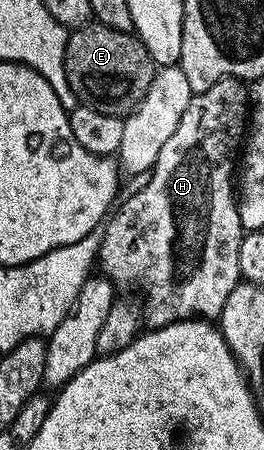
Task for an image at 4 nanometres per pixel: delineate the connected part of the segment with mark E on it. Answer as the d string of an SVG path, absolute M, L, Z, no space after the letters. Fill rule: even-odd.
M90 24L76 27L66 37L65 71L67 84L71 84L78 103L99 112L124 116L137 107L147 88L151 88L155 63L136 34Z

